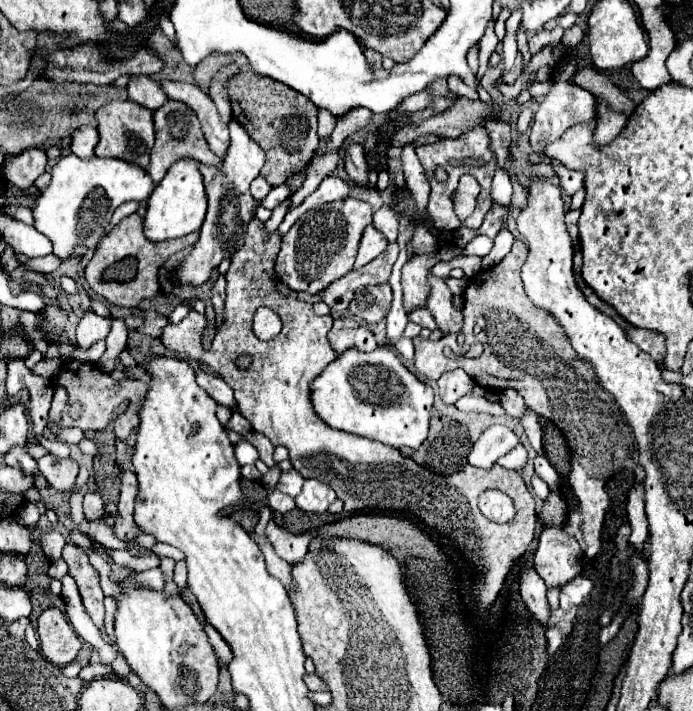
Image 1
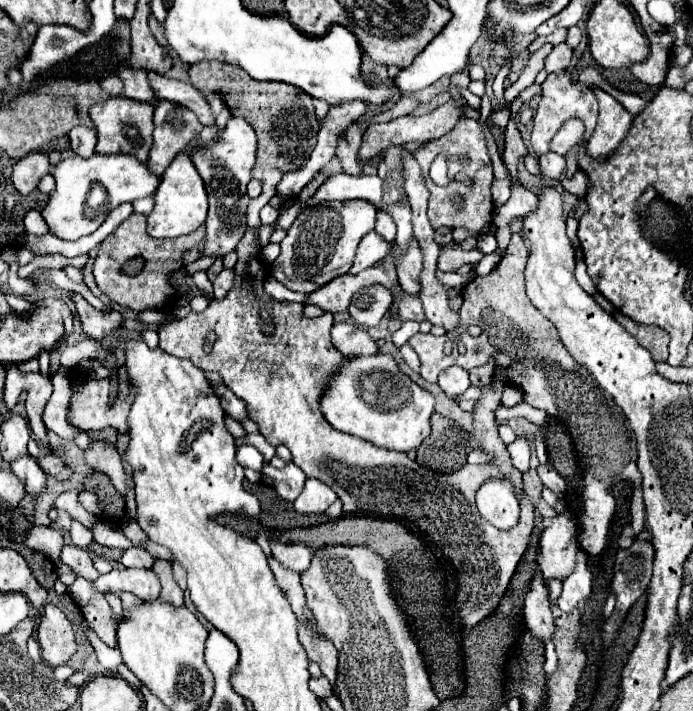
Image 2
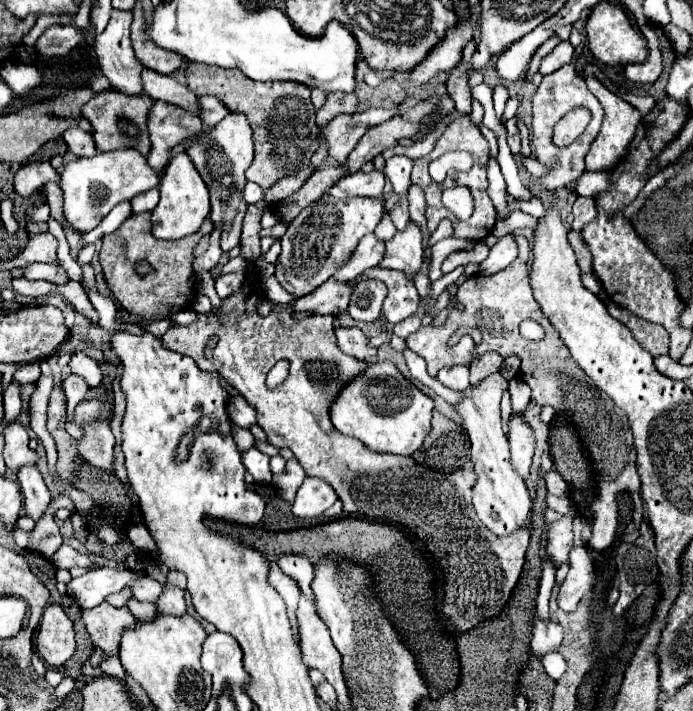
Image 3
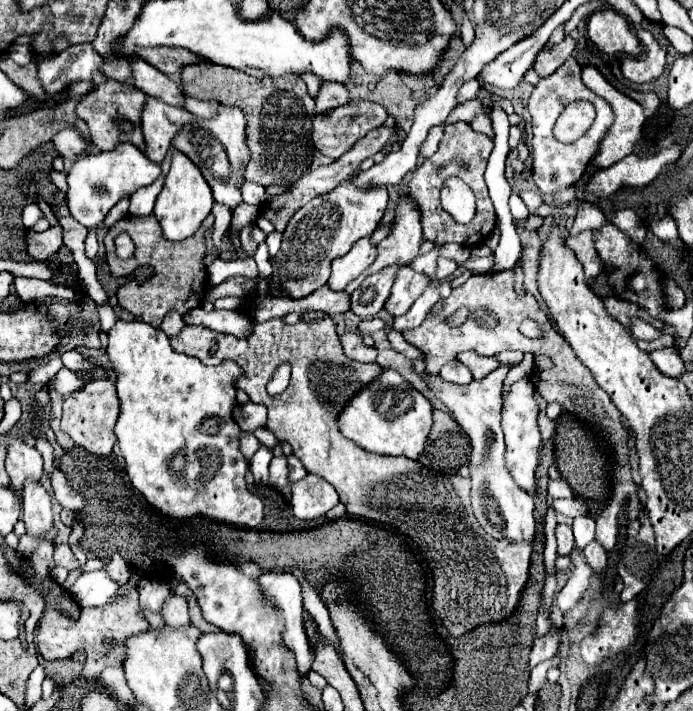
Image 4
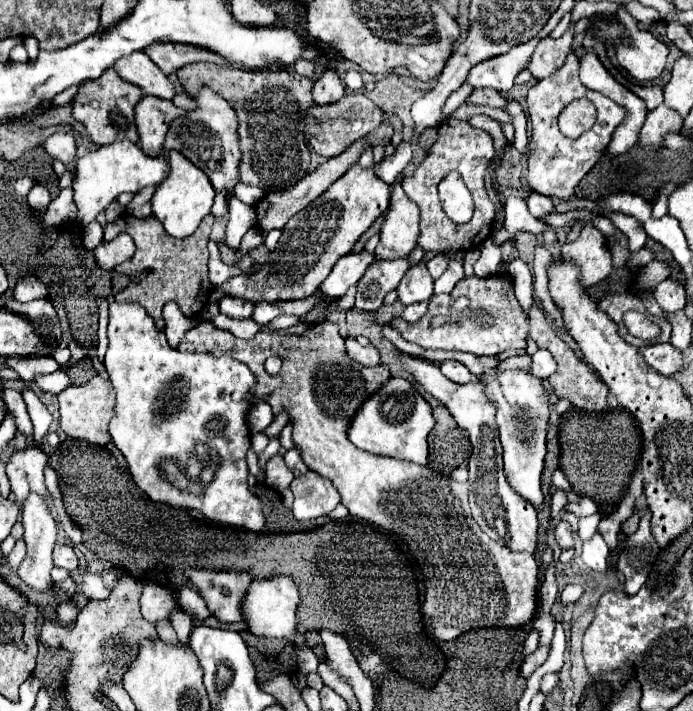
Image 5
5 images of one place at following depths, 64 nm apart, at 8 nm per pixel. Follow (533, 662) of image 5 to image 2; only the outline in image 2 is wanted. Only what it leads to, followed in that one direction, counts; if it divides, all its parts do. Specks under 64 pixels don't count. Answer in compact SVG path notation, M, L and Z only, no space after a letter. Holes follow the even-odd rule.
M540 572L534 574L530 588L524 596L524 618L528 622L528 628L532 628L532 634L536 634L536 638L546 642L554 636L554 618L550 612L548 588Z

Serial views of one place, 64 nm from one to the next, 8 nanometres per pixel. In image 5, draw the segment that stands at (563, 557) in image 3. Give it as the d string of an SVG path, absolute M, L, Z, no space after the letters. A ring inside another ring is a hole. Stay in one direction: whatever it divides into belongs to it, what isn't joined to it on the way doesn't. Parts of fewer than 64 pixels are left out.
M560 522L554 530L554 536L556 536L556 542L562 550L566 548L572 548L574 546L574 538L572 538L572 528L568 522Z

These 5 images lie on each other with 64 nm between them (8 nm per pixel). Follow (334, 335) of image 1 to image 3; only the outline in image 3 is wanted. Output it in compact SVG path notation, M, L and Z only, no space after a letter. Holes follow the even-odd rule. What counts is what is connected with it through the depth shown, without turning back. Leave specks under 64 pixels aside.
M338 326L334 332L336 332L338 348L344 354L350 354L350 356L354 356L358 360L374 360L376 358L376 348L370 346L368 338L364 336L364 332L360 328Z

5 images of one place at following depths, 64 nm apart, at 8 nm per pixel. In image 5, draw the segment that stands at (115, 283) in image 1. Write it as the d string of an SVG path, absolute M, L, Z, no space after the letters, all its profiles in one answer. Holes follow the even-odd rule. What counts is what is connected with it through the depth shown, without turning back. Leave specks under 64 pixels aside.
M122 214L118 220L114 220L112 224L106 226L104 230L104 240L112 240L114 236L118 236L120 232L126 232L132 236L134 244L136 244L136 254L114 266L116 272L120 274L128 274L132 276L132 282L120 290L116 294L118 302L136 302L140 306L144 306L146 314L154 318L154 324L158 330L164 330L164 320L162 320L162 308L166 302L176 302L182 310L182 314L186 316L194 316L200 310L204 310L214 286L208 280L208 236L212 230L212 214L208 214L202 224L198 226L198 230L184 238L184 240L176 240L172 236L168 236L160 224L160 220L156 220L154 216L148 218L136 218L132 214Z

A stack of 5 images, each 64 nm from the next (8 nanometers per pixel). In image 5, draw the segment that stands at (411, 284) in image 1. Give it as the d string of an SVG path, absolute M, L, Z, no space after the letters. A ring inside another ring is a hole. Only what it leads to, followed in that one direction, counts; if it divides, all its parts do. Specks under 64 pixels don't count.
M400 180L394 184L390 212L382 224L380 242L376 246L376 260L396 260L408 258L412 250L418 246L418 222L420 210L418 206L406 196L400 186Z

